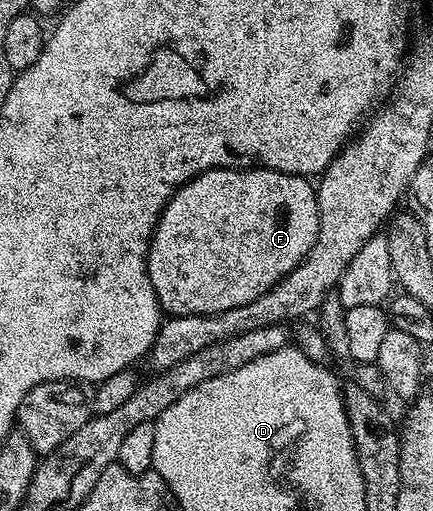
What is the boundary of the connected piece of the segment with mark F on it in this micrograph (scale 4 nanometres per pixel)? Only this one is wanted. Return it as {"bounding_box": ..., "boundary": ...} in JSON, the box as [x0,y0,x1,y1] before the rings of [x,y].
{"bounding_box":[147,168,319,316],"boundary":[[[214,168],[193,178],[188,184],[182,184],[171,196],[165,206],[161,218],[151,235],[151,245],[147,251],[147,273],[153,282],[153,290],[159,299],[159,307],[171,316],[212,316],[225,310],[233,310],[233,306],[245,306],[245,302],[253,302],[253,298],[261,298],[281,278],[285,278],[309,254],[309,250],[317,242],[319,233],[319,211],[315,201],[315,188],[310,179],[301,176],[290,176],[284,172],[275,172],[271,168]]]}

